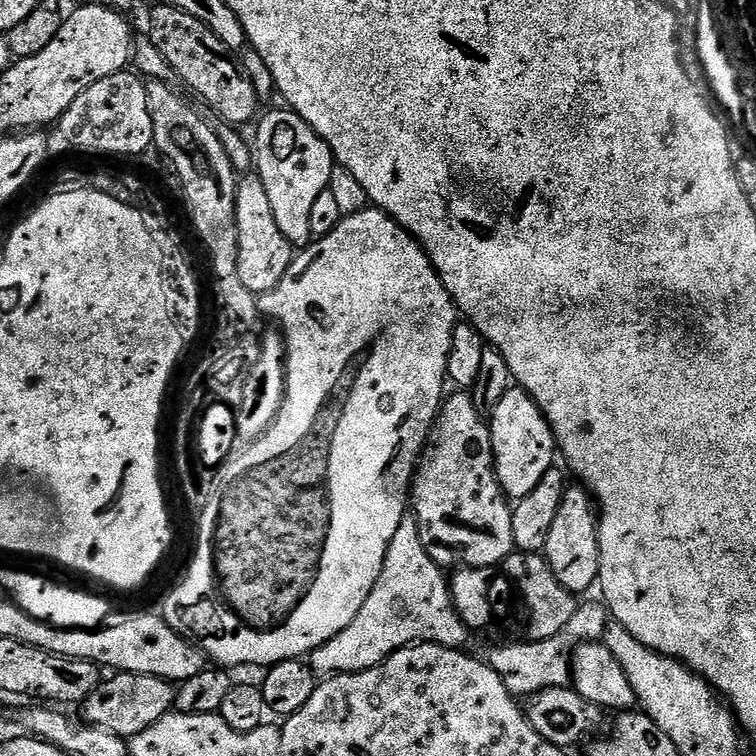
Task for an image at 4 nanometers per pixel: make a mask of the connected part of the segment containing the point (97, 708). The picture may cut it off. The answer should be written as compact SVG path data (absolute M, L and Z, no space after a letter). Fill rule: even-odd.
M122 672L109 675L98 687L95 688L85 700L82 701L84 716L89 725L99 726L110 730L114 734L131 738L142 734L154 722L173 711L176 703L176 688L169 681L157 676L146 674L130 674Z

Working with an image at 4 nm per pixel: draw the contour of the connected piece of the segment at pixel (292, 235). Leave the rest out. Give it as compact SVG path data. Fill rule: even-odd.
M291 110L283 111L268 112L265 116L263 113L259 117L255 125L257 128L256 144L254 140L254 168L262 186L266 186L270 210L274 210L278 230L282 230L284 237L293 246L304 246L313 239L310 230L310 210L318 194L328 191L334 157L328 143L298 113Z

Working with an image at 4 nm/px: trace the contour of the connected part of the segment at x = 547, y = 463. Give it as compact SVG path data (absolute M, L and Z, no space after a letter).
M512 386L490 408L488 429L492 439L492 466L496 469L496 480L501 492L512 502L526 498L526 494L538 486L542 474L553 468L558 460L556 439L548 419L529 392L519 386Z

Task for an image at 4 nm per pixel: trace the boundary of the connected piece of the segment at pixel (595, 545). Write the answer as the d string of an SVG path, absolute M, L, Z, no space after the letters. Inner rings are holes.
M565 487L562 506L558 506L558 515L550 525L550 534L546 534L546 546L542 555L554 578L558 578L558 582L562 582L568 592L581 594L600 579L600 543L597 517L593 509L592 512L588 509L589 497L583 487L575 487Z

